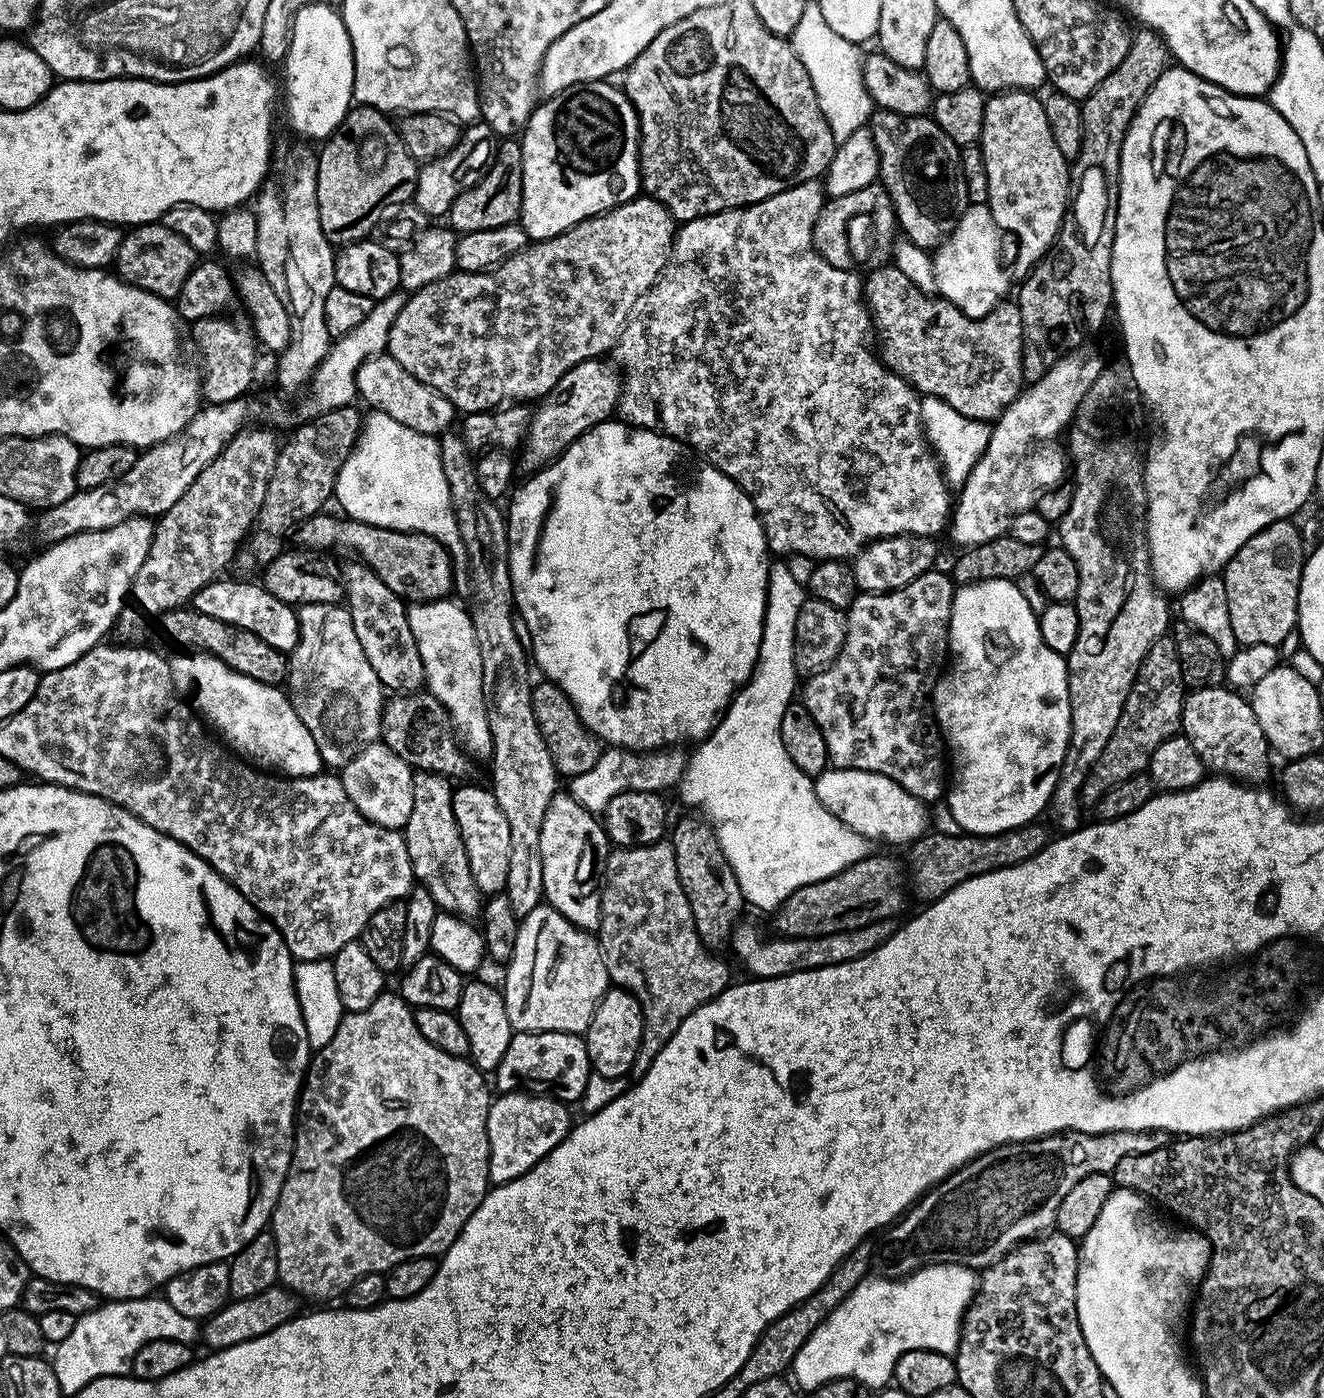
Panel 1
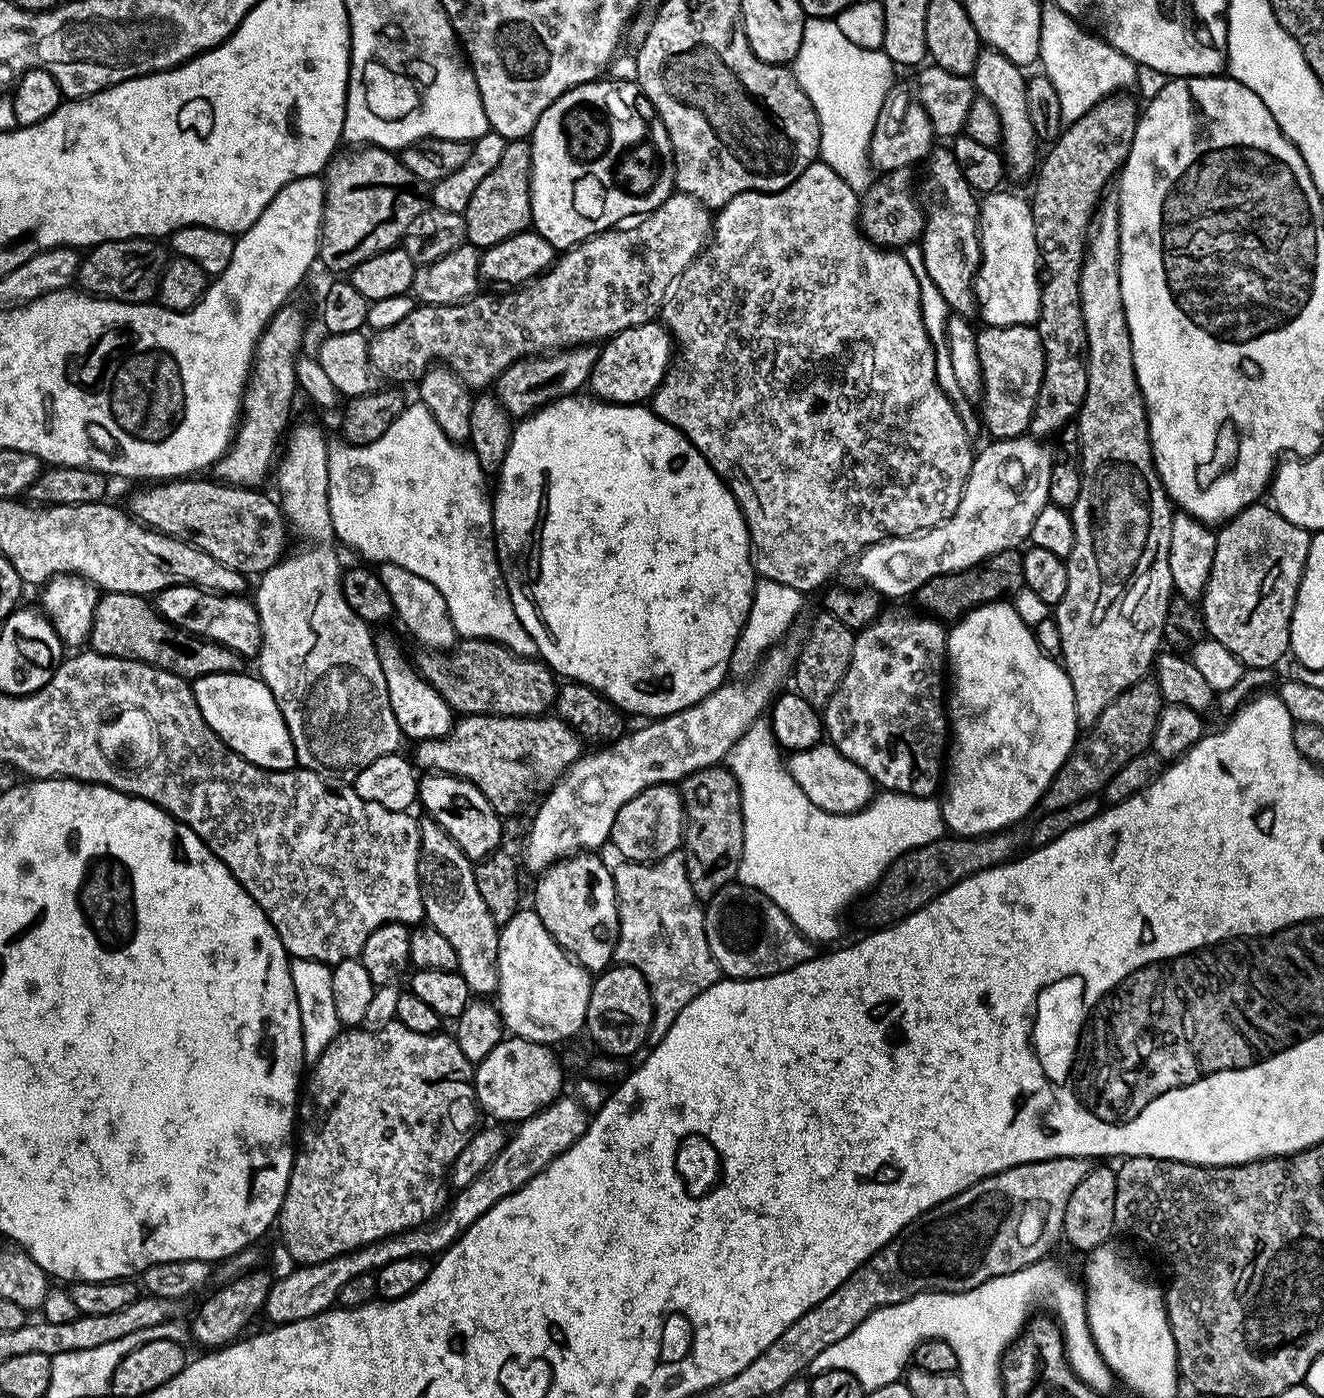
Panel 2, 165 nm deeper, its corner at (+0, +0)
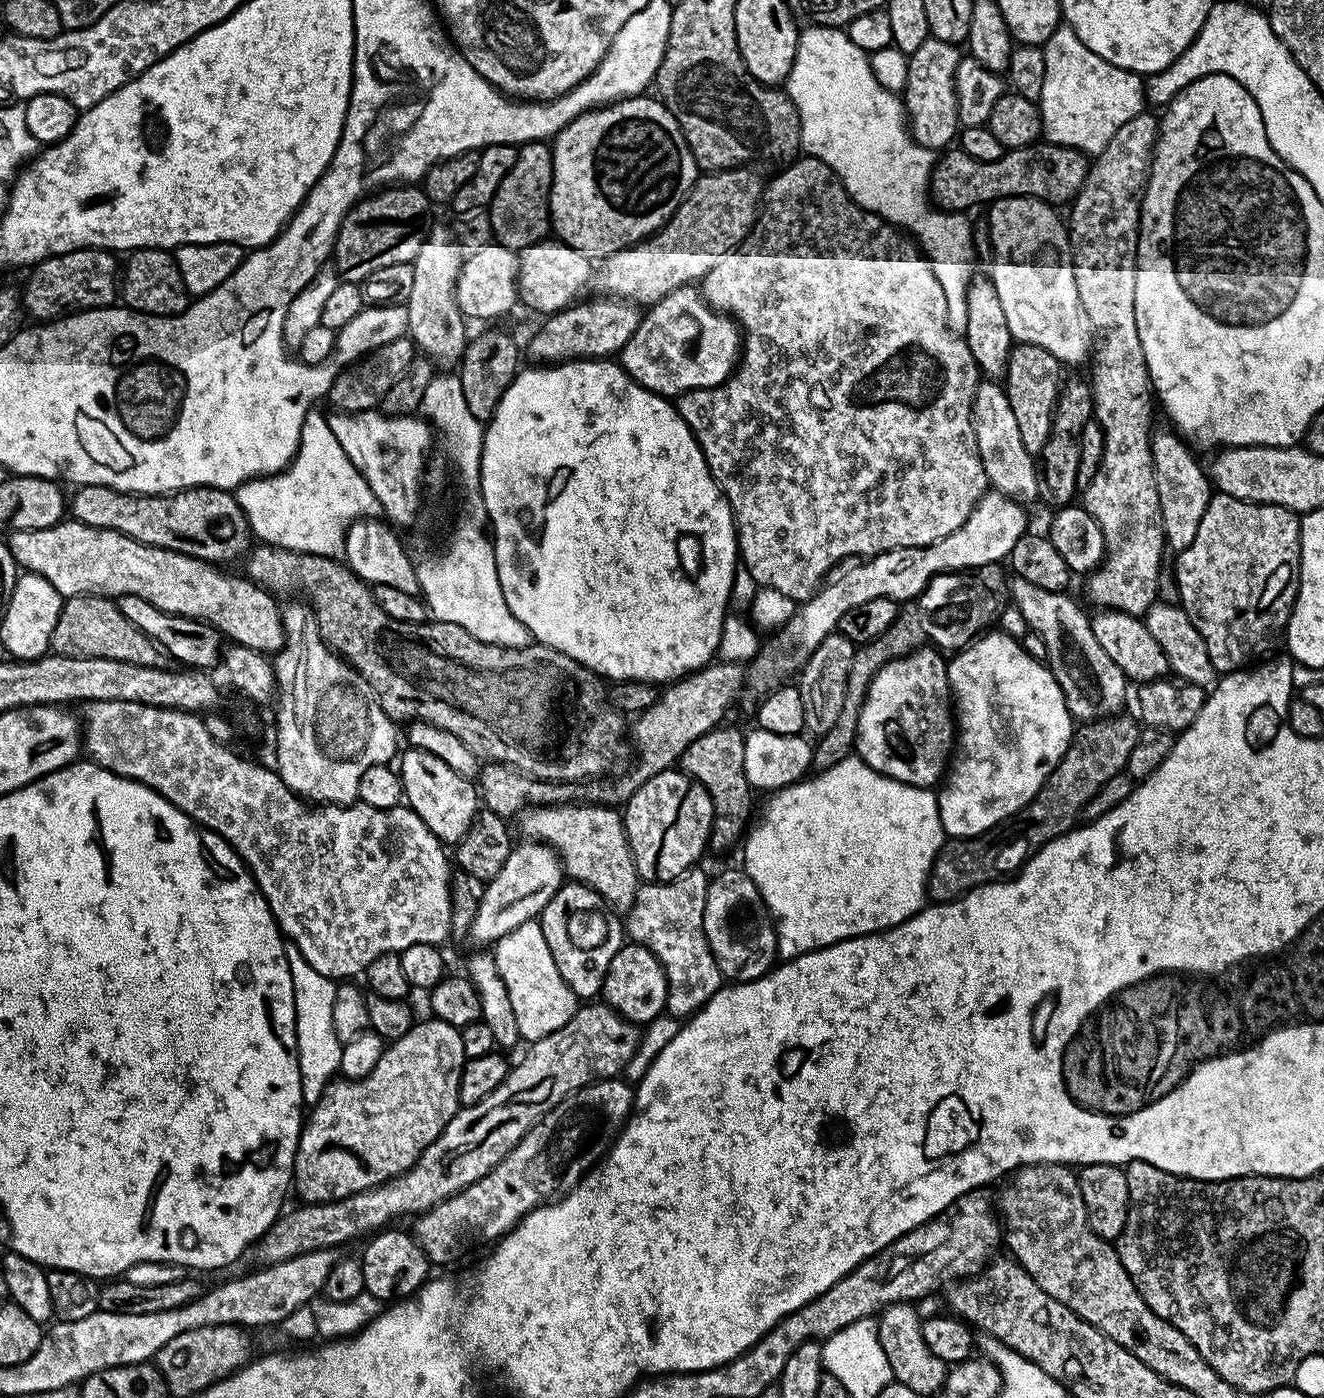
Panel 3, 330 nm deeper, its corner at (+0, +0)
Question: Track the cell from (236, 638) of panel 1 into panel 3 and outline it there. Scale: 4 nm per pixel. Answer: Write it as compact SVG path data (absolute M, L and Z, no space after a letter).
M107 596L67 597L60 606L50 648L58 656L114 658L114 662L130 662L134 666L151 668L167 668L170 664L164 649L142 634L134 622L129 622L126 614L120 612L119 603Z

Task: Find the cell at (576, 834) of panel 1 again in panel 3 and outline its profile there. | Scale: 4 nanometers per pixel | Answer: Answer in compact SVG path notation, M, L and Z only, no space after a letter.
M565 882L560 885L554 898L546 902L538 922L542 926L546 946L550 946L550 954L554 954L554 966L558 966L558 974L562 974L566 986L570 986L570 990L581 1001L588 1002L599 997L604 990L604 979L610 970L610 962L614 962L614 954L618 954L618 950L626 943L626 928L621 917L594 889L581 883Z

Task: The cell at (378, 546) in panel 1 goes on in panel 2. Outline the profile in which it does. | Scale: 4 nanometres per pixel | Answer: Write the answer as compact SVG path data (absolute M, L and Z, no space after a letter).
M173 478L167 482L156 482L144 486L141 492L132 492L128 496L126 511L134 520L148 528L172 536L187 544L193 544L198 550L218 558L226 566L245 574L259 574L274 566L285 555L284 543L290 540L290 529L285 521L280 505L275 499L263 496L255 487L242 488L235 484L217 482L215 479Z

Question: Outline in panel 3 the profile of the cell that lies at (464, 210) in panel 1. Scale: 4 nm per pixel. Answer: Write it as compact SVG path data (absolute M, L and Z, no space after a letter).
M547 143L519 145L514 167L502 178L494 198L488 203L490 226L495 243L519 250L545 239L550 232L548 199L552 189L552 149Z

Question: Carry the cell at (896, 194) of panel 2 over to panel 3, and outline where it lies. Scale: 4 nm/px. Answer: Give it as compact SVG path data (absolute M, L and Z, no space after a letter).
M1047 142L1007 149L998 162L978 162L958 146L949 147L941 156L932 169L930 196L937 209L948 212L964 212L979 204L991 206L997 200L1019 196L1031 196L1053 206L1067 205L1082 190L1090 163L1089 157L1076 148Z

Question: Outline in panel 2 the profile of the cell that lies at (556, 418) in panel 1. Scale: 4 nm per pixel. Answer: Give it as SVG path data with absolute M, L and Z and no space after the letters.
M660 322L639 324L633 328L622 330L617 336L611 337L600 348L600 356L594 362L594 370L590 374L587 387L597 400L606 400L610 404L640 404L647 401L662 378L668 373L668 366L674 359L674 341L667 328Z

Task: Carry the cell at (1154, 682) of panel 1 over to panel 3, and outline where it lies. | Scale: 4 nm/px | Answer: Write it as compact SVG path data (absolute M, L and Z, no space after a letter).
M1124 715L1081 723L1073 731L1072 741L1058 766L1054 766L1038 794L1034 794L1026 807L981 836L949 839L932 864L926 889L927 899L932 902L956 900L959 896L965 896L971 888L1015 874L1038 849L1077 827L1086 802L1090 802L1090 798L1094 798L1094 794L1098 794L1098 790L1106 786L1114 774L1128 767L1130 750L1134 750L1134 742L1138 742L1141 725Z

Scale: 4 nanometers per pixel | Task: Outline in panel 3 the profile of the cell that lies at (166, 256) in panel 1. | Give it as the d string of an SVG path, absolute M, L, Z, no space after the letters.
M79 248L61 256L50 256L31 269L28 281L22 287L22 308L36 322L47 322L65 314L71 314L85 308L106 308L115 305L118 300L118 260L111 251L103 248Z

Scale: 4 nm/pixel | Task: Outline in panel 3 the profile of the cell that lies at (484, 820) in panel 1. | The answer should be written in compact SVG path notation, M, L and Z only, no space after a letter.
M405 747L403 752L399 757L398 771L407 807L416 812L418 818L422 818L422 822L426 822L430 831L445 845L459 844L466 830L470 830L478 811L477 785L469 777L450 770L442 758L434 758L434 754L426 750Z

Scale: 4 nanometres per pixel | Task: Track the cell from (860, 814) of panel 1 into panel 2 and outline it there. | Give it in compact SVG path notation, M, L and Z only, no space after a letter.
M821 742L815 744L810 750L793 752L786 760L788 772L798 782L802 794L827 812L833 812L839 816L849 816L851 812L857 812L866 807L874 795L874 781L871 776L862 770L850 758L846 758L831 743Z

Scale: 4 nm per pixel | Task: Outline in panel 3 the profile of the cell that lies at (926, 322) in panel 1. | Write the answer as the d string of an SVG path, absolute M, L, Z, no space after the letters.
M1017 343L1008 359L1008 369L1002 384L1010 398L1014 418L1018 418L1018 431L1022 433L1022 446L1026 446L1026 450L1030 453L1040 453L1042 446L1046 446L1046 438L1052 433L1052 415L1054 414L1054 406L1062 383L1060 371L1062 371L1060 360L1054 358L1054 354L1050 354L1050 350L1042 350L1042 346Z

